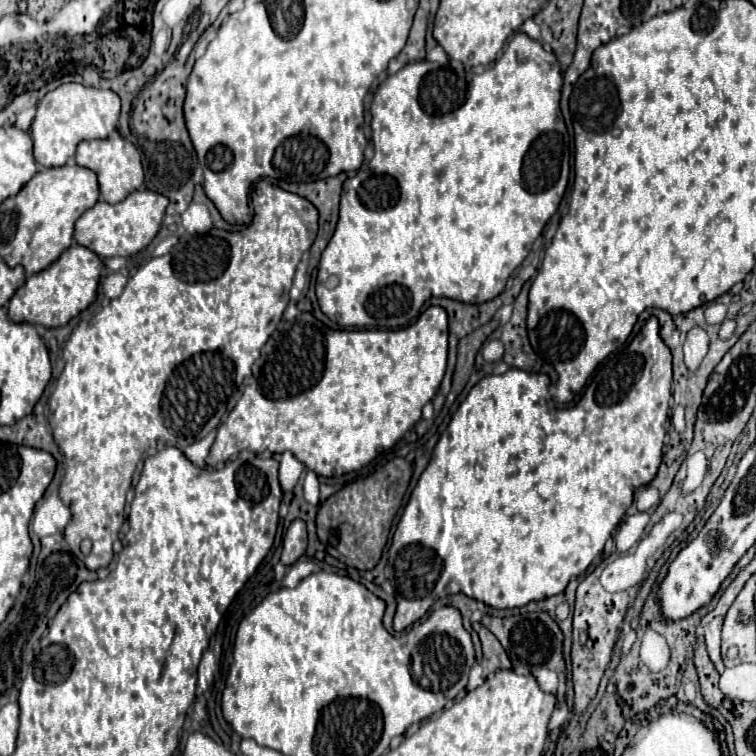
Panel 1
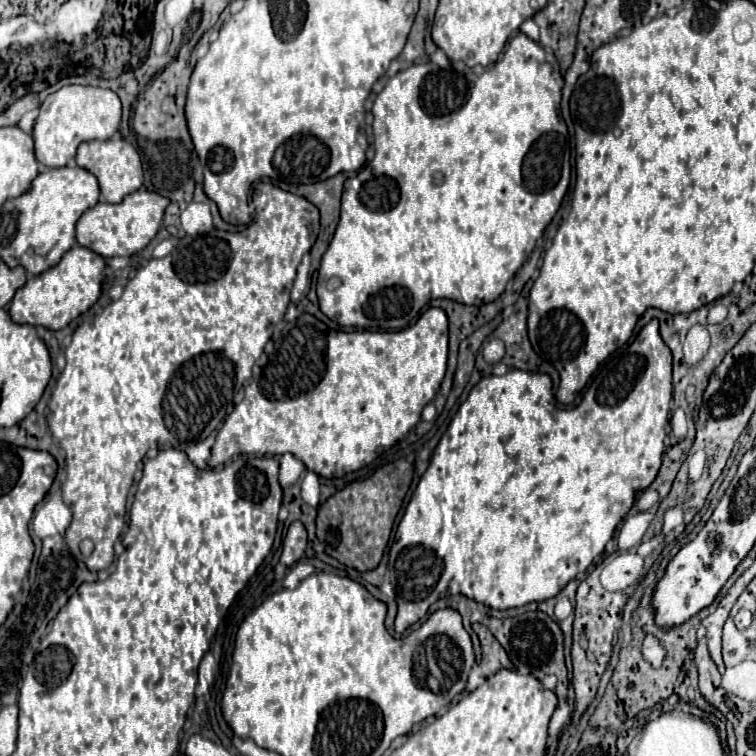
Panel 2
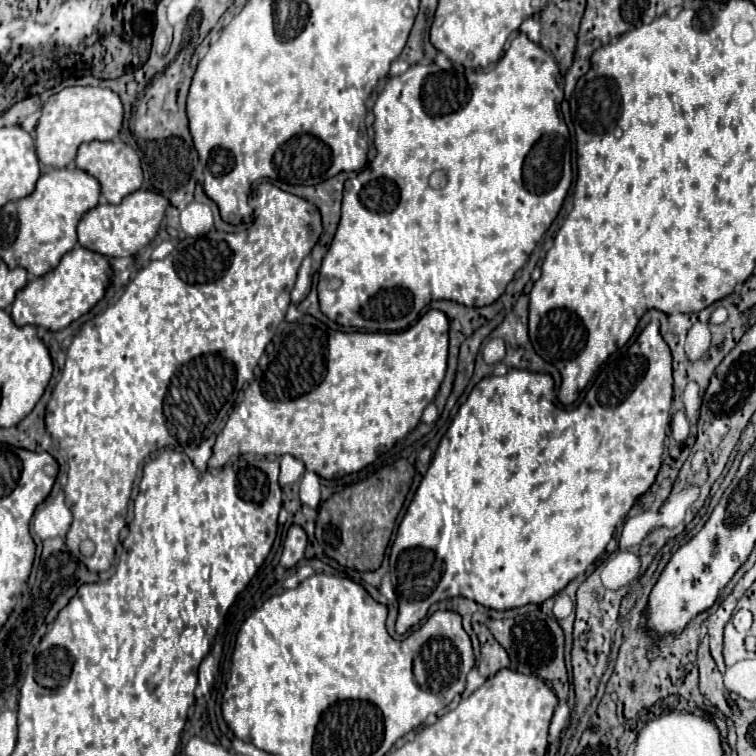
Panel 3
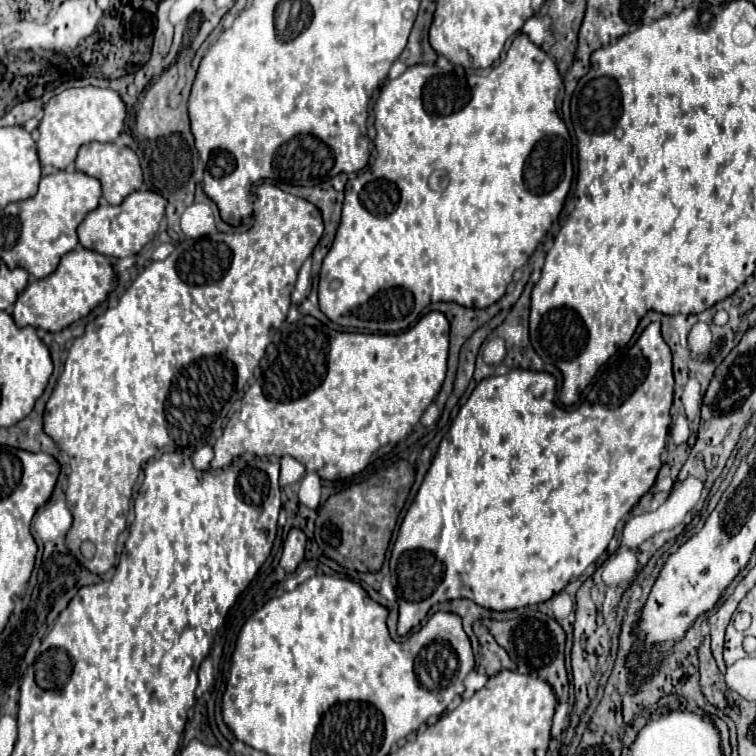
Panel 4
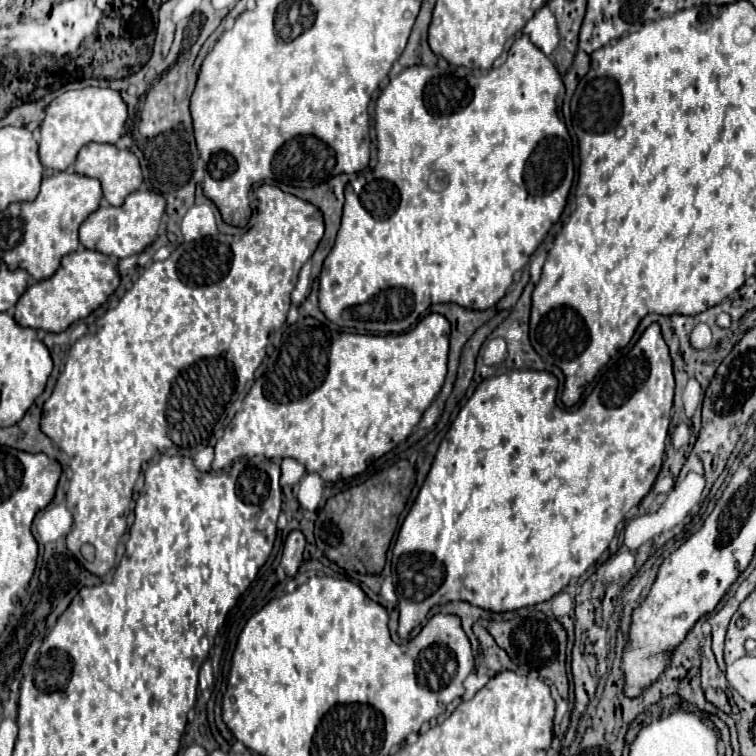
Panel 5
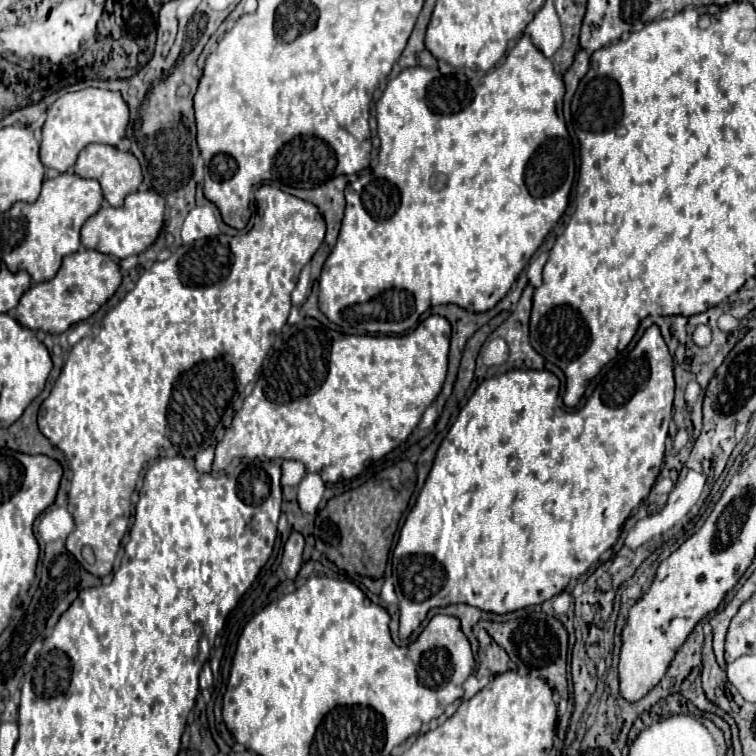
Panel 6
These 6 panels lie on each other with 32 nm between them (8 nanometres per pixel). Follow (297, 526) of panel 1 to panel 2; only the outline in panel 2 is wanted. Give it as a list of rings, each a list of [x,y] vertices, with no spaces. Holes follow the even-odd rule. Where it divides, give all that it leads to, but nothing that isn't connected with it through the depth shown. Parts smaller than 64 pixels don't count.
[[[292,522],[284,538],[284,550],[280,562],[284,566],[294,566],[304,556],[304,550],[306,550],[306,530],[300,522]]]

